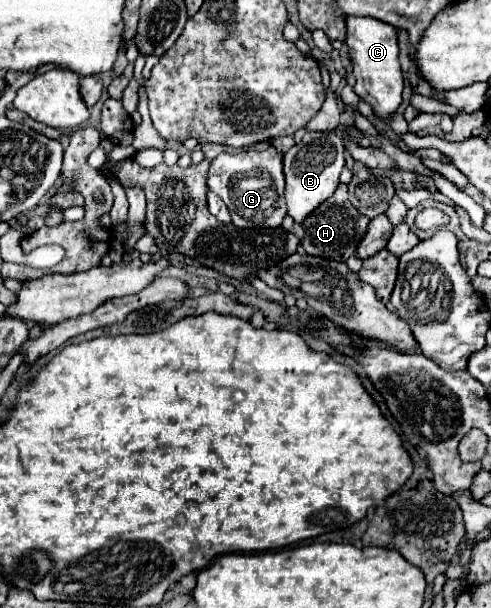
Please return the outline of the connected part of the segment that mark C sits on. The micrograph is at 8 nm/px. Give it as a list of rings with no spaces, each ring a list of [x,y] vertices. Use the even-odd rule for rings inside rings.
[[[348,16],[346,18],[346,46],[354,66],[356,76],[356,94],[372,104],[374,114],[386,118],[390,116],[402,102],[404,78],[398,62],[398,36],[392,24],[384,24],[382,20],[372,20],[372,16]]]

